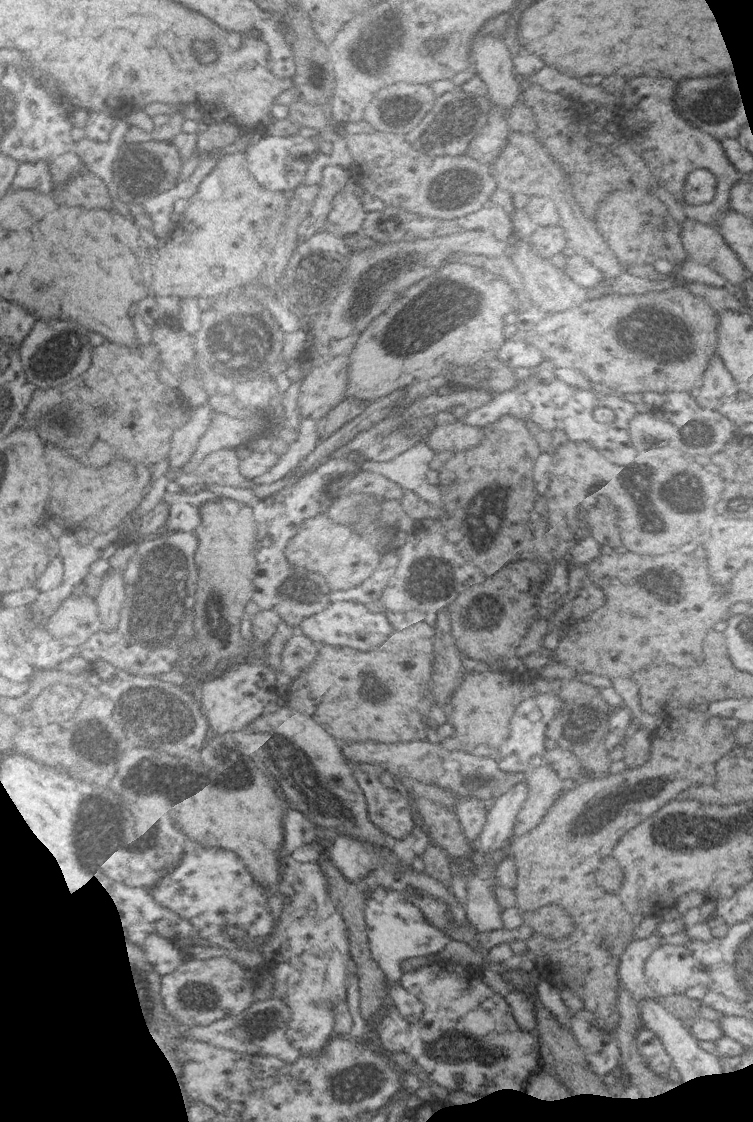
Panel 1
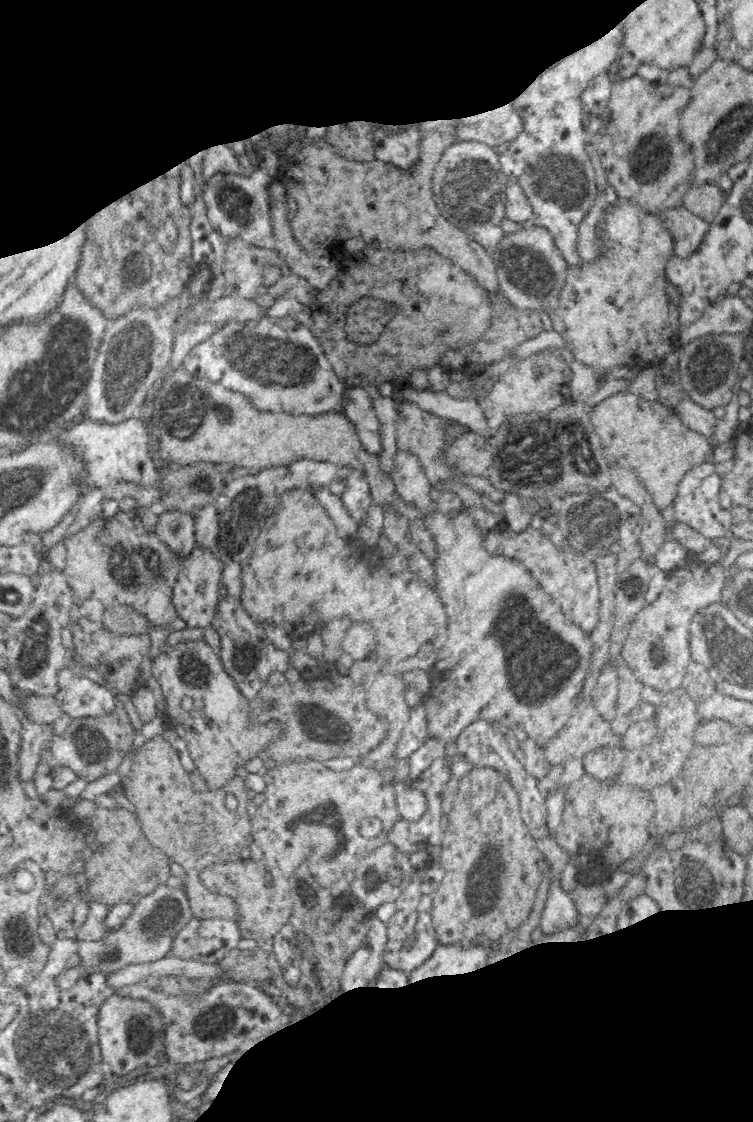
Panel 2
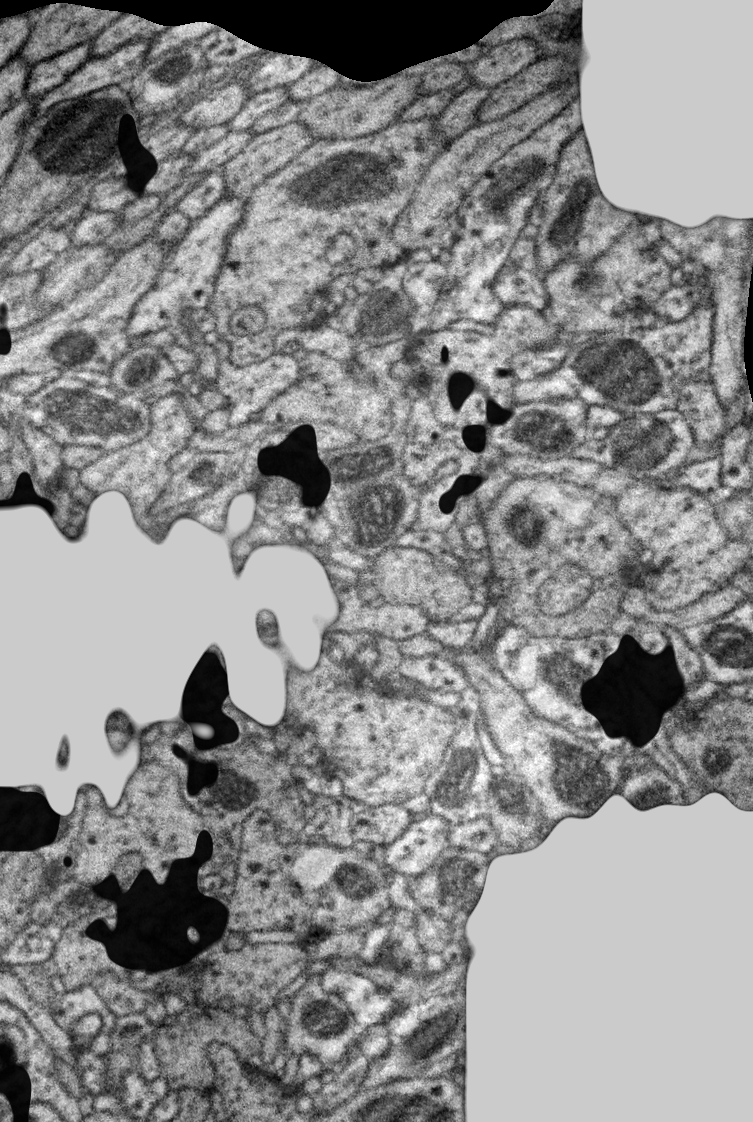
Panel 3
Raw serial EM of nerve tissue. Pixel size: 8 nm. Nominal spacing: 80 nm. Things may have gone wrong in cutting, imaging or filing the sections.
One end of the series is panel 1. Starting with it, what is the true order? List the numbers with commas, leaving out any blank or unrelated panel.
1, 2, 3

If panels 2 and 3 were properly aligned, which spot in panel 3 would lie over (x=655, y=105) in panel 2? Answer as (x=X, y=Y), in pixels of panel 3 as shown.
(x=634, y=258)

